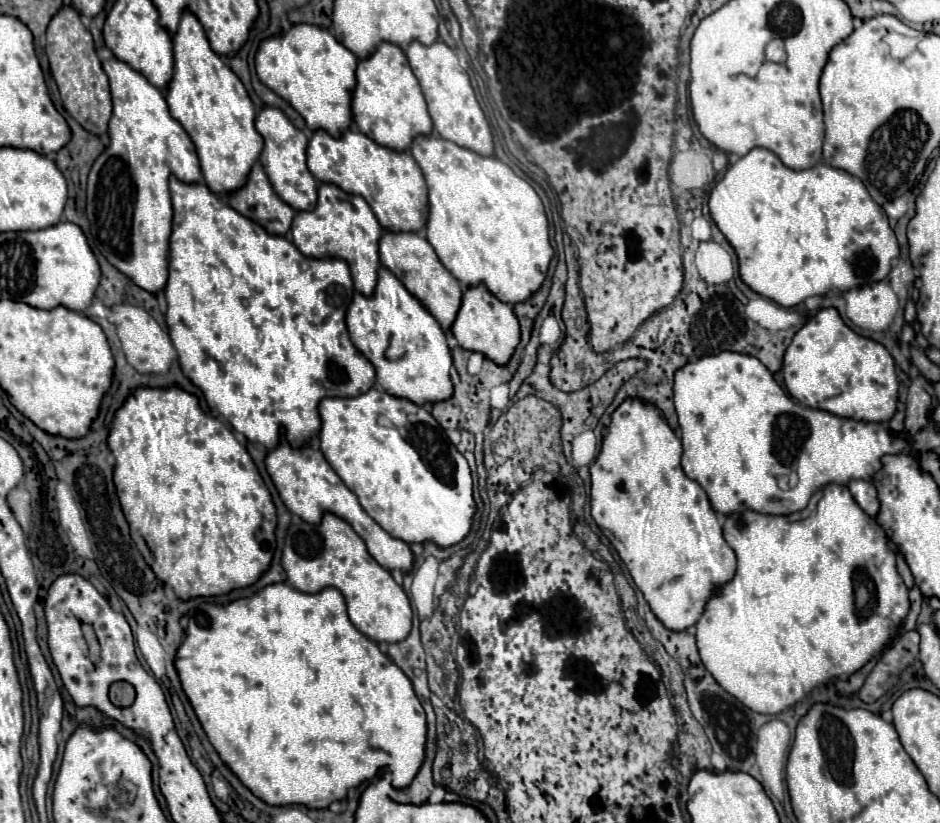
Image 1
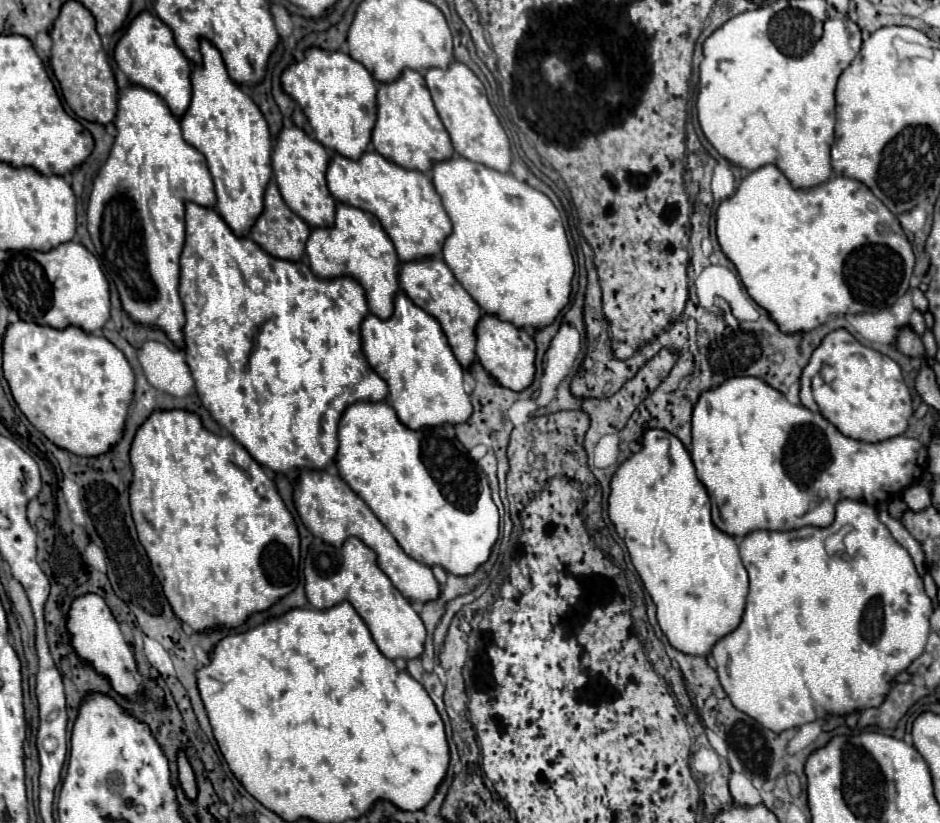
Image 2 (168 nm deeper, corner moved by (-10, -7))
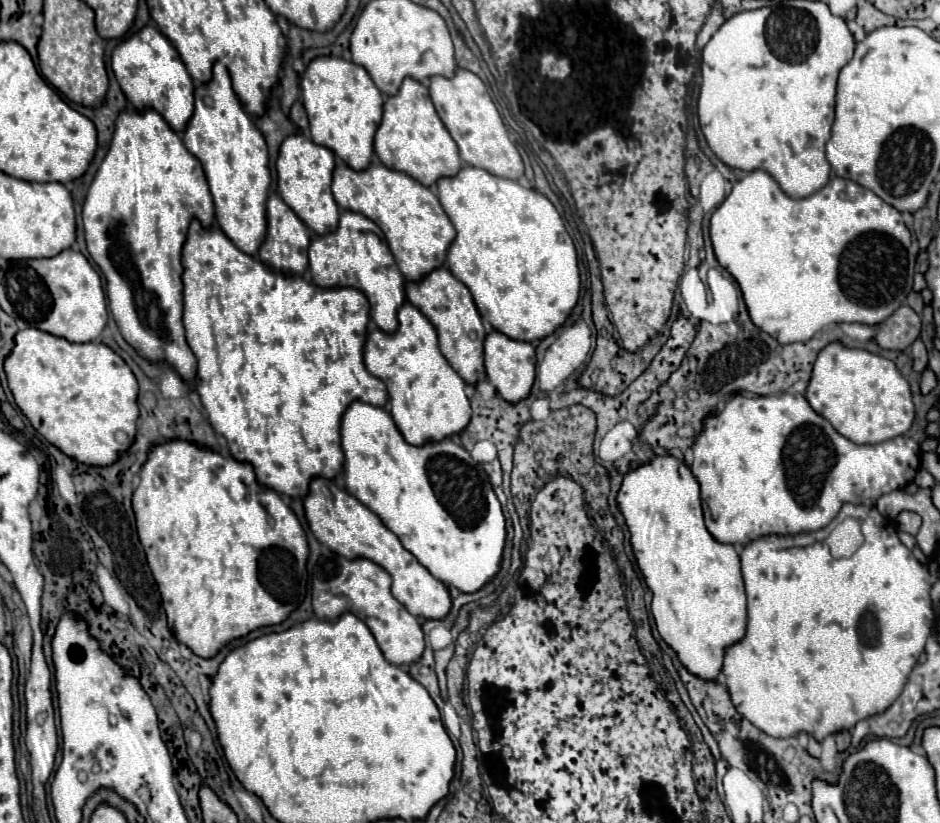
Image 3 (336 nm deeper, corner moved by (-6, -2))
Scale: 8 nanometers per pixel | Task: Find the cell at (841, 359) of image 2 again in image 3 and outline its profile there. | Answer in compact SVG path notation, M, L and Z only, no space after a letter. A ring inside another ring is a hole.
M830 343L826 345L812 371L812 379L806 391L808 403L818 411L818 415L826 417L834 429L844 435L846 439L854 443L882 443L888 439L894 439L898 435L904 435L912 421L914 421L914 403L912 403L912 393L908 381L900 375L896 365L890 359L884 359L880 355L868 353L864 349L848 349L840 343Z

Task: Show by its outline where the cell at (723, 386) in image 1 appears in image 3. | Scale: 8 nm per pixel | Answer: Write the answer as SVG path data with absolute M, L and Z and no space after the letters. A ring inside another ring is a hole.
M784 393L784 395L768 395L768 397L760 397L760 395L752 395L752 397L744 397L744 395L734 395L730 397L730 401L726 403L726 407L722 411L718 411L716 415L708 417L704 421L704 429L698 435L694 447L694 465L692 465L692 473L698 479L700 484L700 497L704 521L708 531L712 533L712 537L720 543L728 543L728 545L748 545L758 537L776 533L776 535L796 535L796 533L810 533L810 531L818 531L822 527L826 527L842 509L844 503L858 503L858 505L874 505L880 495L896 491L896 489L904 489L908 483L912 483L914 475L918 473L918 465L920 465L920 445L910 439L910 437L894 437L890 441L878 443L878 445L856 445L852 441L848 441L846 437L842 437L822 415L818 415L810 403L806 401L804 395L796 393Z

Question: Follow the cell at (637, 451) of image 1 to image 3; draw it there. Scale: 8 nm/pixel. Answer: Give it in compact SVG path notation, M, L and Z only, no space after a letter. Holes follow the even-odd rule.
M664 455L664 457L654 457L650 463L630 471L624 475L624 481L622 481L622 487L618 491L618 507L626 519L626 525L630 529L630 543L632 543L632 549L634 549L634 555L636 555L636 561L638 561L638 567L648 583L648 587L652 589L654 597L652 597L652 615L656 619L656 627L658 627L658 633L660 637L676 651L680 663L692 673L696 675L698 679L704 679L704 681L716 681L720 671L722 671L722 661L724 661L724 653L730 645L742 641L744 633L746 633L746 593L744 593L744 583L742 583L742 575L740 575L740 557L736 553L736 549L732 545L724 545L724 543L718 543L708 531L706 531L706 525L704 525L704 515L702 515L702 505L700 505L700 487L698 487L698 481L694 479L692 471L686 467L684 461L678 461L676 457L672 455Z

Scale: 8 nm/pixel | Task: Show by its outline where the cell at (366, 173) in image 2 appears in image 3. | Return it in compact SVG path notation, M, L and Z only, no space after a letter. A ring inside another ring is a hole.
M372 163L364 171L338 165L334 171L332 193L342 209L362 213L382 229L406 281L420 281L434 269L446 265L446 251L456 237L456 229L432 189L424 187L410 175L388 169L380 163Z

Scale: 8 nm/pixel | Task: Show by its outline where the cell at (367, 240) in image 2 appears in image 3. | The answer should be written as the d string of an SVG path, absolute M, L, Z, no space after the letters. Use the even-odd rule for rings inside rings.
M344 211L334 233L312 239L308 259L314 285L324 289L354 287L362 291L370 303L370 315L378 329L384 333L394 333L398 329L398 309L406 301L406 281L394 263L380 227L374 221L354 211Z

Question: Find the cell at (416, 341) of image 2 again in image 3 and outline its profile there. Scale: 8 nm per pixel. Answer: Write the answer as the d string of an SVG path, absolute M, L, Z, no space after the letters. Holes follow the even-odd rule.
M410 303L398 313L398 331L384 333L380 329L368 333L364 345L366 369L384 381L390 395L390 415L410 445L426 445L458 435L470 423L470 401L464 393L464 381L446 363L438 351L438 337L432 323Z

